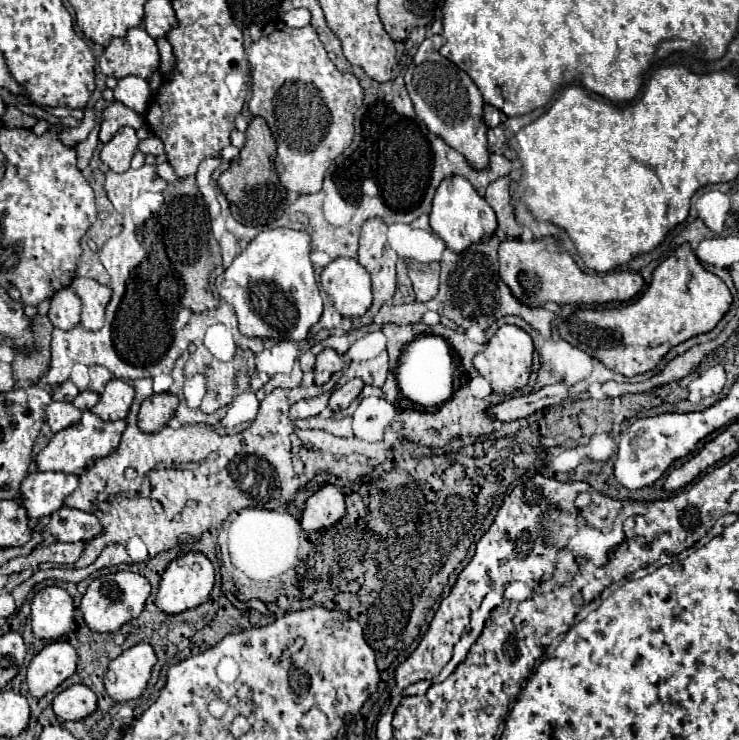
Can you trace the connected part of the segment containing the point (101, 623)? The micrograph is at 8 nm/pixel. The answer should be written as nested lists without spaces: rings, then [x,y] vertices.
[[[116,572],[116,574],[106,574],[98,576],[92,580],[88,586],[86,594],[82,596],[82,614],[90,630],[96,632],[114,632],[118,630],[124,622],[136,618],[144,610],[144,602],[150,596],[150,582],[140,574],[140,572]]]

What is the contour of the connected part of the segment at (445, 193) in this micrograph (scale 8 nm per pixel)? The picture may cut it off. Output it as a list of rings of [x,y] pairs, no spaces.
[[[448,176],[440,182],[434,200],[432,200],[432,212],[430,212],[430,226],[432,230],[446,242],[446,246],[454,252],[462,252],[472,242],[478,242],[480,238],[492,236],[496,226],[494,210],[488,206],[488,202],[476,192],[476,188],[464,178],[464,176]]]

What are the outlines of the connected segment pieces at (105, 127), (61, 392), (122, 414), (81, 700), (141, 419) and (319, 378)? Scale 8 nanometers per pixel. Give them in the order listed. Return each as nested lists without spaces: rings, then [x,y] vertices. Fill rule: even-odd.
[[[112,102],[104,114],[102,114],[102,122],[100,122],[100,142],[106,144],[122,126],[130,126],[130,128],[140,128],[144,126],[144,118],[142,114],[130,110],[128,106],[124,106],[122,102]]]
[[[66,380],[66,382],[62,382],[60,386],[54,388],[52,398],[54,398],[54,400],[60,400],[60,402],[72,402],[72,400],[78,396],[78,392],[80,392],[80,390],[74,386],[74,382],[72,382],[72,380]]]
[[[110,380],[92,412],[102,420],[124,420],[134,400],[134,388],[124,380]]]
[[[74,684],[54,698],[52,710],[62,720],[82,720],[96,710],[96,694],[84,684]]]
[[[170,392],[152,394],[142,402],[138,410],[138,428],[142,432],[156,432],[174,416],[176,406],[178,406],[178,396]]]
[[[324,348],[320,354],[318,354],[318,360],[316,360],[316,366],[314,366],[314,372],[316,372],[316,384],[324,384],[330,380],[330,376],[338,370],[344,368],[344,356],[340,356],[336,350],[332,348]]]

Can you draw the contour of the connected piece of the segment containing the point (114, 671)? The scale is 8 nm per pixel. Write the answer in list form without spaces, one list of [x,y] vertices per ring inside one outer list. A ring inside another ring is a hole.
[[[136,644],[114,658],[106,670],[106,694],[114,702],[136,700],[144,692],[150,672],[156,664],[156,654],[150,644]]]

